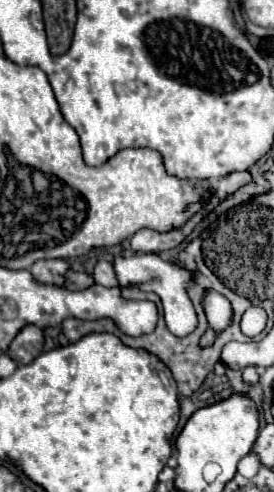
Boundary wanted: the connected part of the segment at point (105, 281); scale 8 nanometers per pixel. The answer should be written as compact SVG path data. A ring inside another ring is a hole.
M105 259L97 261L95 267L93 267L93 279L95 283L103 285L103 287L117 287L117 277L115 277L115 271L113 271L113 265Z

